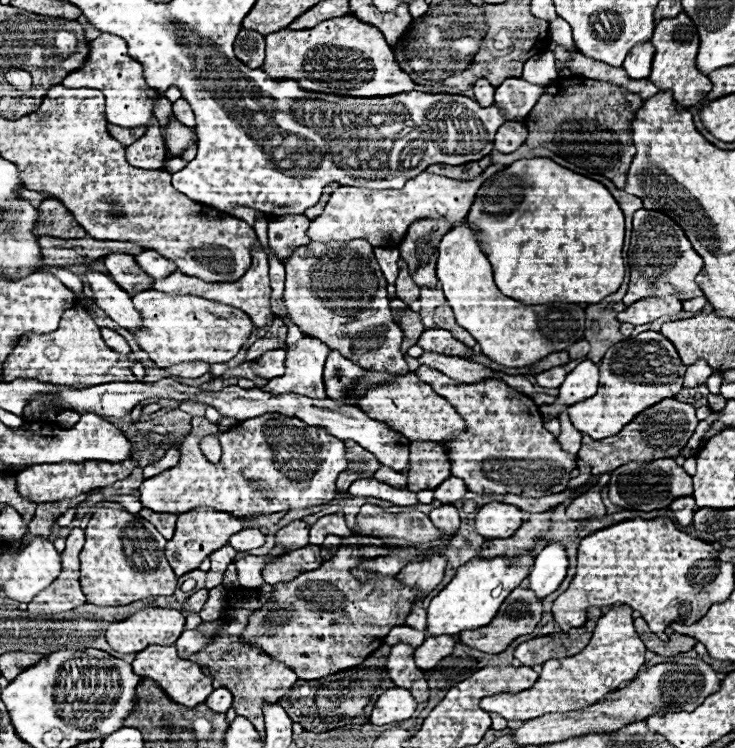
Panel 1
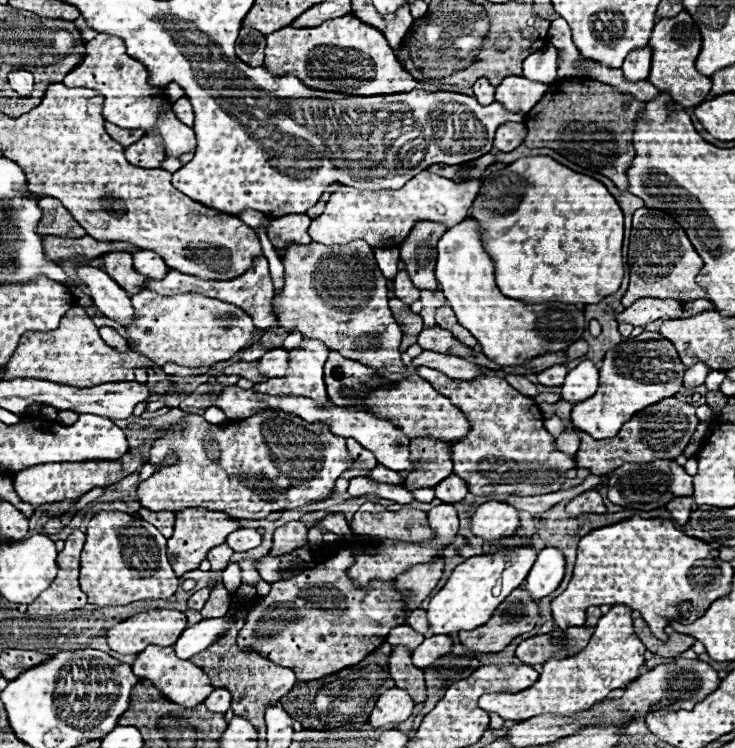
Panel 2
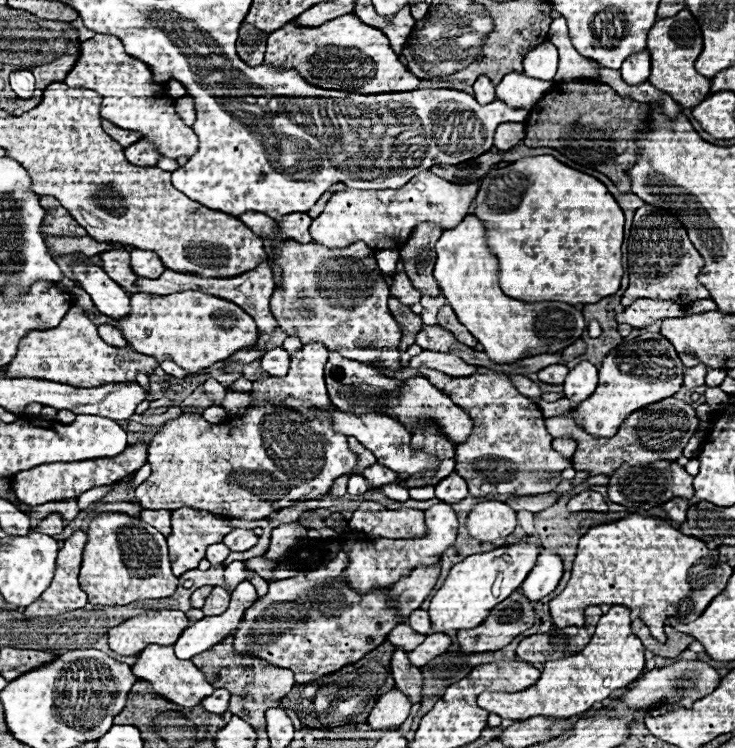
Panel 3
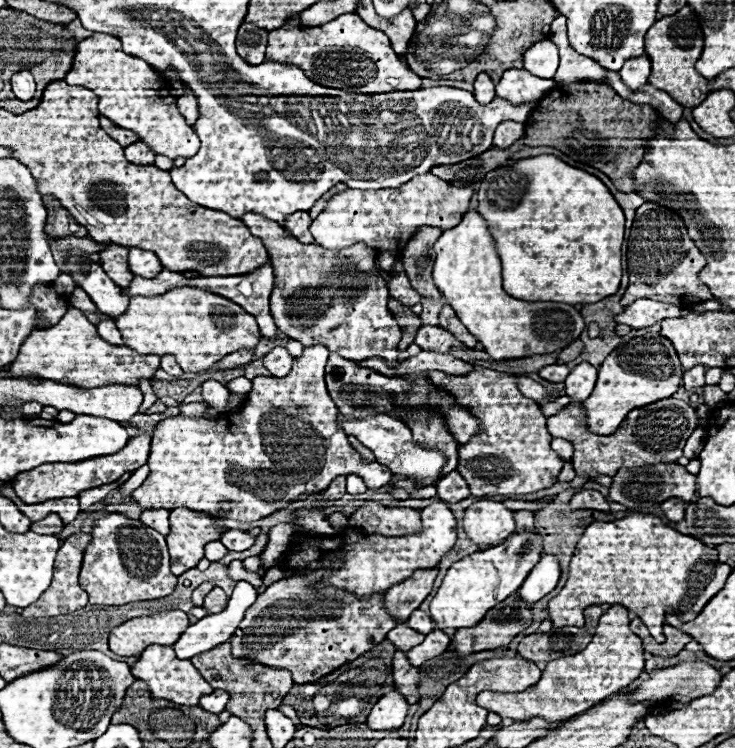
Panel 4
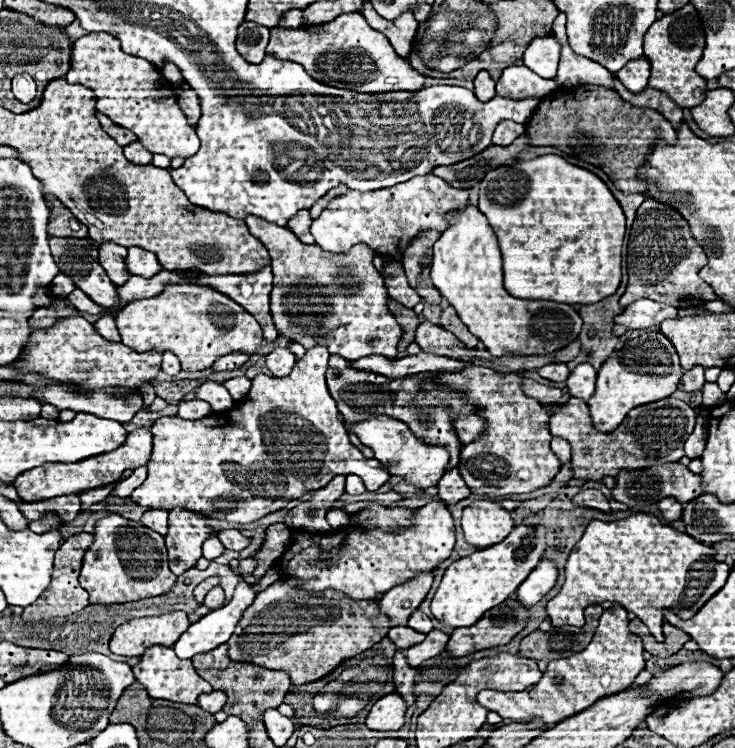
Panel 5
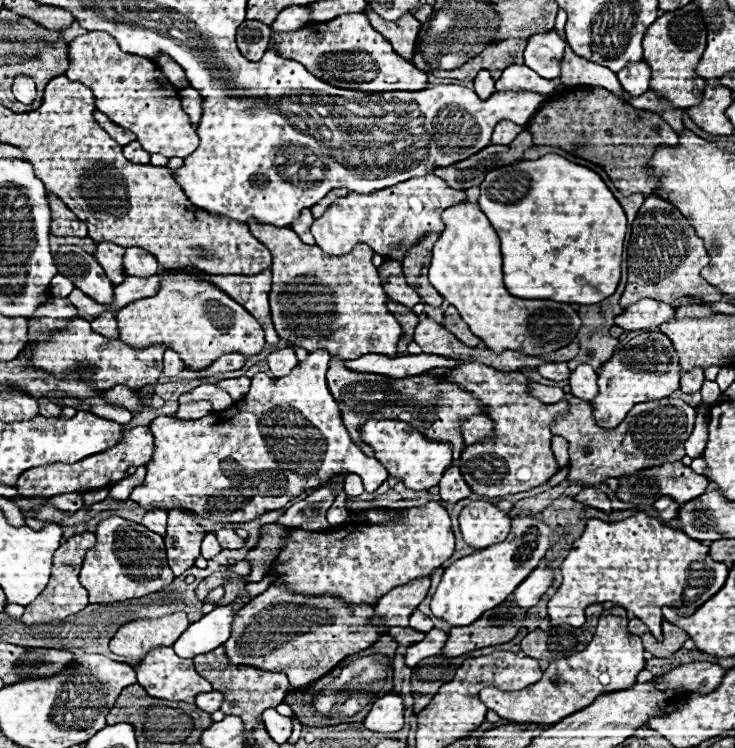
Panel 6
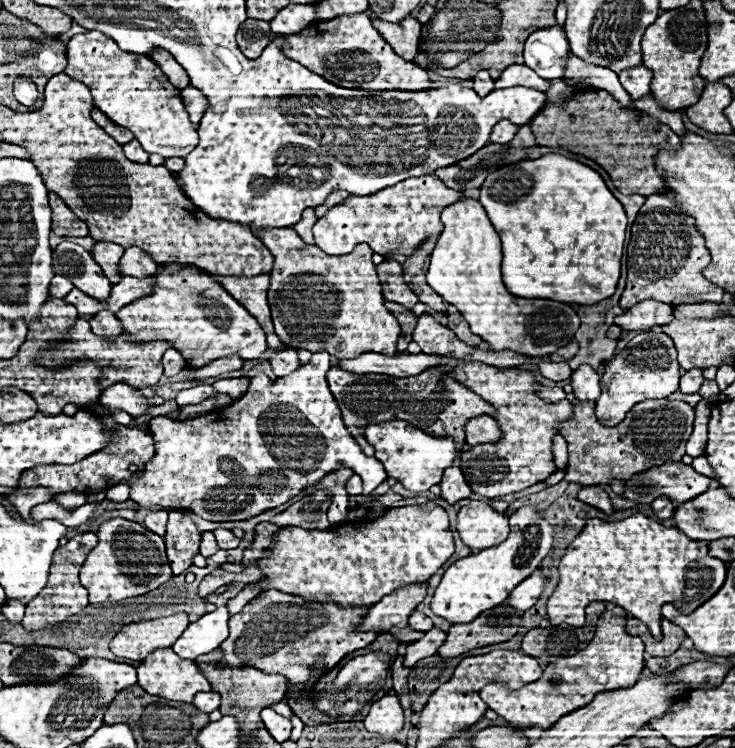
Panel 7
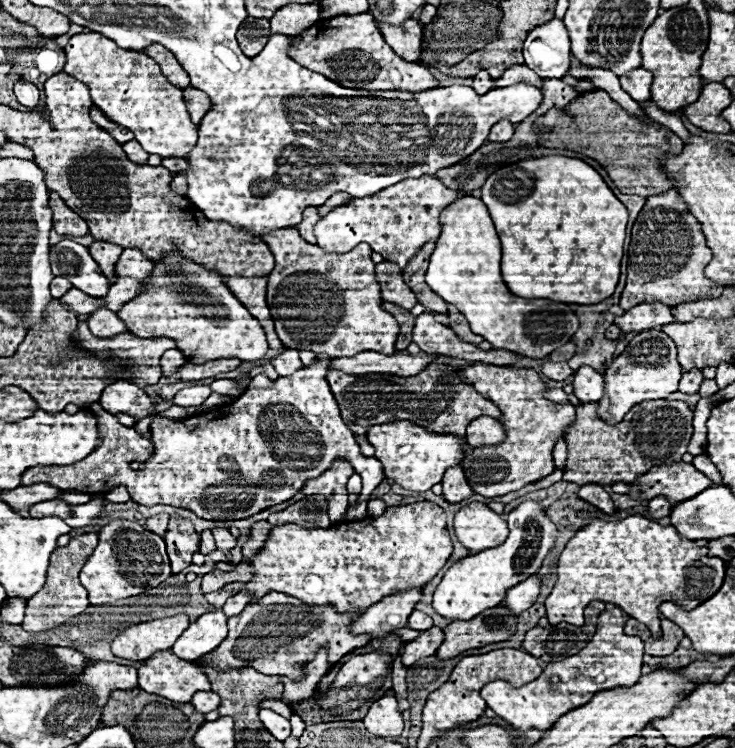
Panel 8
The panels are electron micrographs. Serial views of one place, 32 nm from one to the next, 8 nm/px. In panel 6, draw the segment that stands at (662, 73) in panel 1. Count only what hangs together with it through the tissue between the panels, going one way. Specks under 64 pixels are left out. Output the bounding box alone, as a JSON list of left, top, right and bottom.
[644,2,706,108]

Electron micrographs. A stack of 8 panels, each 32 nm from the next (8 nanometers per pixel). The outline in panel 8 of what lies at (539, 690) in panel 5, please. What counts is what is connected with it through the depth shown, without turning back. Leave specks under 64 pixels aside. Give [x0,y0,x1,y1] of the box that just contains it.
[480,608,644,732]

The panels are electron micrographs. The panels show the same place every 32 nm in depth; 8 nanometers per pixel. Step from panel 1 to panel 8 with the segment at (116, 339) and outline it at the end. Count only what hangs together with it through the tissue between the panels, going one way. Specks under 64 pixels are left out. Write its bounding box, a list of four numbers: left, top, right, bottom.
[86,308,124,338]

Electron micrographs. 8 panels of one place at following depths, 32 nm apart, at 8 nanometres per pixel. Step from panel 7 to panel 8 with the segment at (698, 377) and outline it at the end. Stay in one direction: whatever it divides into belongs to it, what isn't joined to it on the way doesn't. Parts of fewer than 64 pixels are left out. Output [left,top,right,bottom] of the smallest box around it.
[680,370,704,394]

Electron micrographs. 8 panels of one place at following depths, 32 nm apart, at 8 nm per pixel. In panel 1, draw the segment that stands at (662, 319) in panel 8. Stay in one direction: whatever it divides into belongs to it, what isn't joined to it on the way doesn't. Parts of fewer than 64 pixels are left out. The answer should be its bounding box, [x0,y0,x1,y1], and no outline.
[618,296,682,326]

